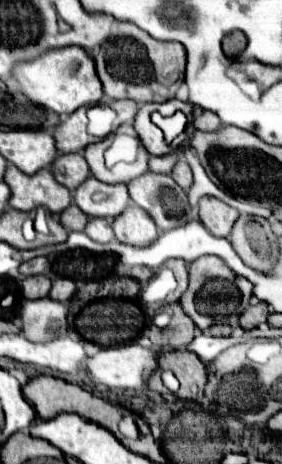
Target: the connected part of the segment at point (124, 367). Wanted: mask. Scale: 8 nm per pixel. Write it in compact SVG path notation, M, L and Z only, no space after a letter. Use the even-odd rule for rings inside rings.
M124 343L104 347L88 359L86 367L96 385L106 387L134 387L144 385L156 373L160 353L152 353L154 347L142 347L138 343Z

